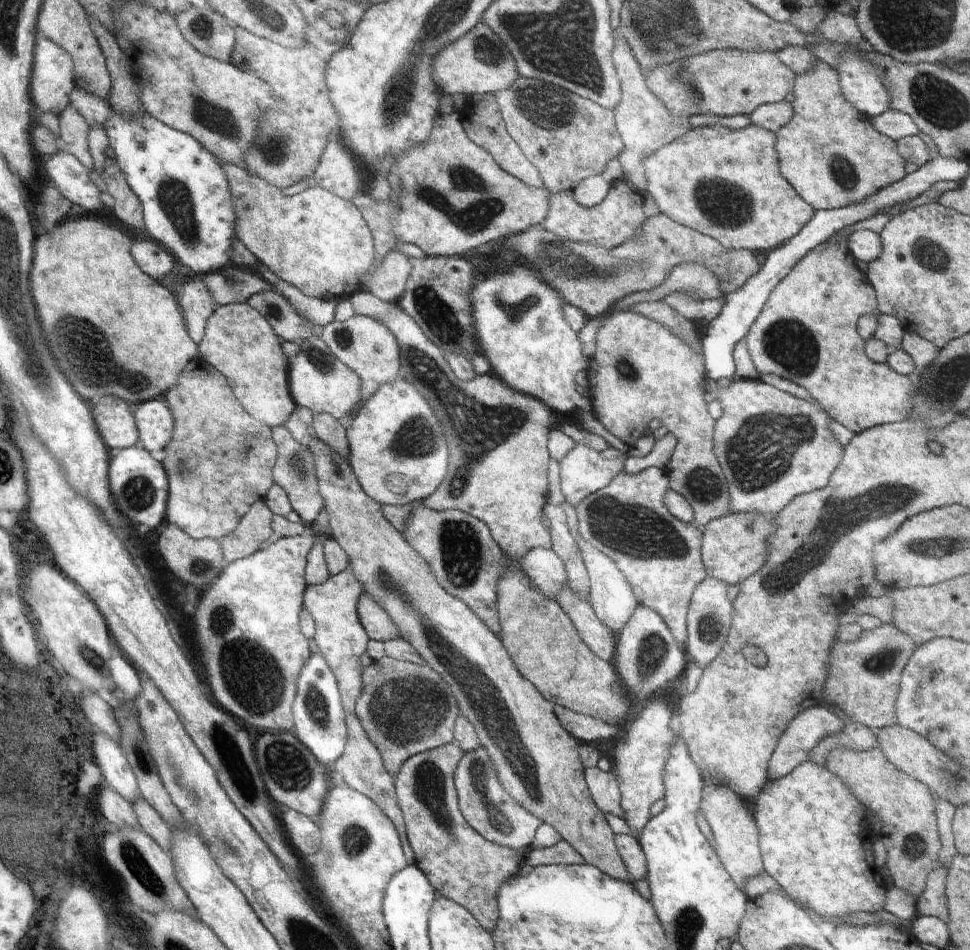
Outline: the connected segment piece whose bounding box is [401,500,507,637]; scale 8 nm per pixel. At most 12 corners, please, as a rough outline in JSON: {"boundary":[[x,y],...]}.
{"boundary":[[414,503],[401,533],[494,636],[506,555],[488,526]]}

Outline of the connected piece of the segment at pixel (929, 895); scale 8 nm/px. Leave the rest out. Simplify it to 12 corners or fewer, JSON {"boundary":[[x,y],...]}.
{"boundary":[[948,867],[928,874],[916,899],[918,916],[950,923],[945,884]]}

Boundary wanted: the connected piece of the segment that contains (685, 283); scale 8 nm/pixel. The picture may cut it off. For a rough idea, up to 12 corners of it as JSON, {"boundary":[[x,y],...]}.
{"boundary":[[696,262],[676,267],[662,286],[618,300],[611,312],[688,292],[695,301],[724,296],[720,280]]}

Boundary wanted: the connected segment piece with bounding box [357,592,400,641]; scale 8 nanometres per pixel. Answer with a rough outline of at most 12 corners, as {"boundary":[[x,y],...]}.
{"boundary":[[363,592],[357,614],[369,639],[398,638],[378,600]]}

